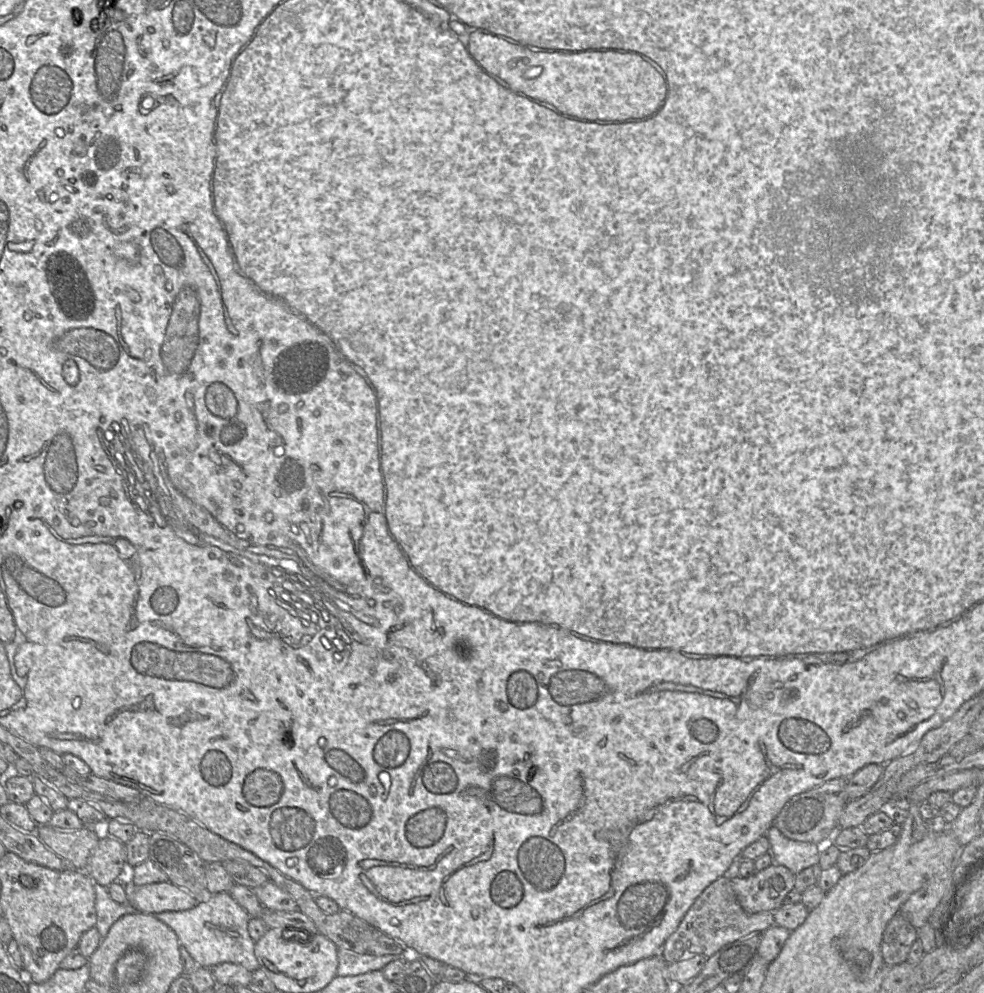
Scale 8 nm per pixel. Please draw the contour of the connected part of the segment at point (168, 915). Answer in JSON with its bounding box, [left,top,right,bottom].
[154,892,259,972]

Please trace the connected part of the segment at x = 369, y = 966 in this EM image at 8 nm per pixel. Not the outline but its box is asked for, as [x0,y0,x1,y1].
[338,948,404,976]

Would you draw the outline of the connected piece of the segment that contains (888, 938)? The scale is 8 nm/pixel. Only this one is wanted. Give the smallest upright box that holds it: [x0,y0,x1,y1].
[881,914,918,966]

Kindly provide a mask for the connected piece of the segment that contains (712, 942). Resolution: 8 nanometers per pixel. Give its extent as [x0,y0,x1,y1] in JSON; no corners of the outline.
[659,876,774,963]

